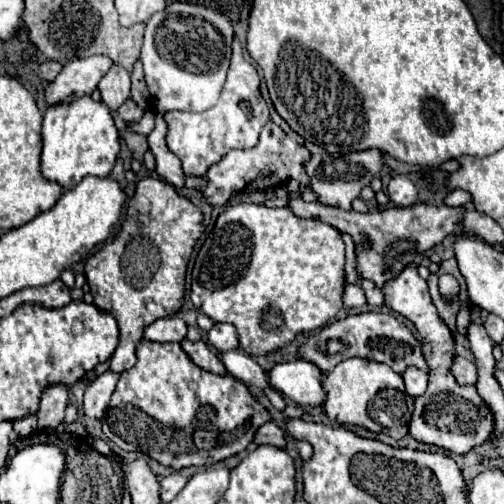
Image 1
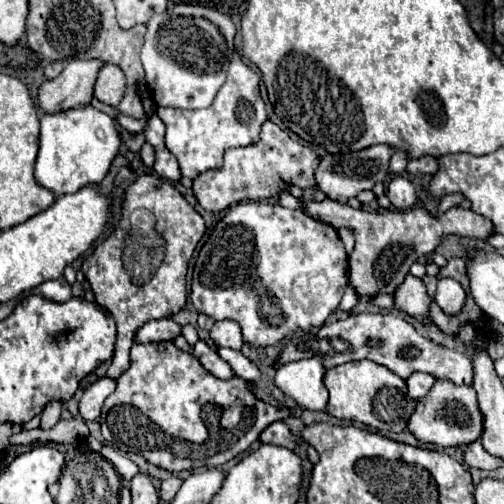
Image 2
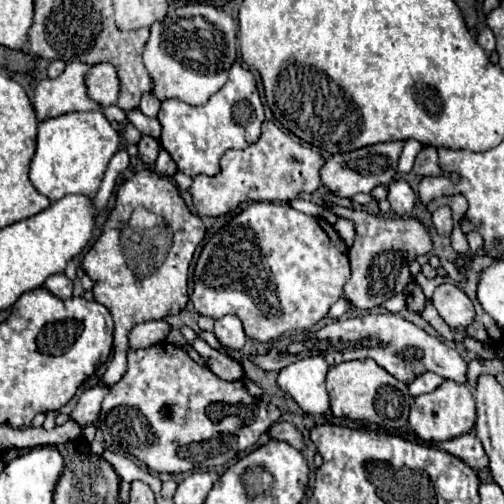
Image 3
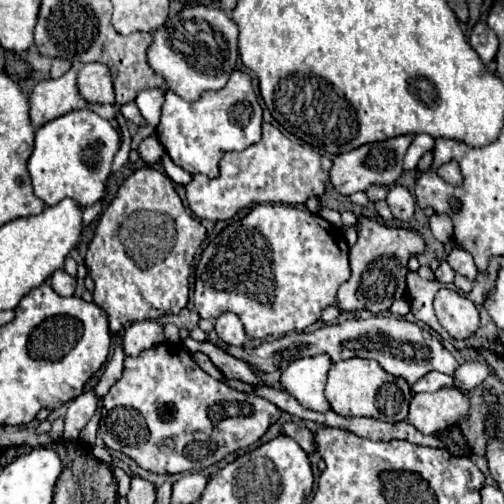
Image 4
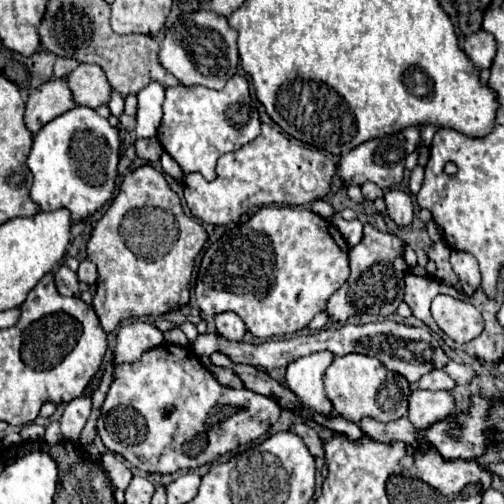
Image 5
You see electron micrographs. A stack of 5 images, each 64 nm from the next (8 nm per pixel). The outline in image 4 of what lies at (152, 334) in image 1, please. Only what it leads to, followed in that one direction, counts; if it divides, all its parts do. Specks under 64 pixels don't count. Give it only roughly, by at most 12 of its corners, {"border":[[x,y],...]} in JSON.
{"border":[[136,322],[124,332],[124,352],[138,356],[164,342],[164,326]]}

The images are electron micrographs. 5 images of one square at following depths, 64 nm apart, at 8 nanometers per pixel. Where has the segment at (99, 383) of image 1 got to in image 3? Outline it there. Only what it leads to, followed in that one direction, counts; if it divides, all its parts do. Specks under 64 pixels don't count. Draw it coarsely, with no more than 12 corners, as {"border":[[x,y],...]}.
{"border":[[106,384],[86,390],[72,418],[80,426],[96,422],[100,404],[110,388]]}

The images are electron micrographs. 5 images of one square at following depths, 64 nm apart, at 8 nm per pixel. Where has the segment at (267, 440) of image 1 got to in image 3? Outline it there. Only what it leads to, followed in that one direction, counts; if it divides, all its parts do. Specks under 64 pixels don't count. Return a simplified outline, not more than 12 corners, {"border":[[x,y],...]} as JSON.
{"border":[[290,422],[272,424],[268,434],[304,450],[300,430]]}

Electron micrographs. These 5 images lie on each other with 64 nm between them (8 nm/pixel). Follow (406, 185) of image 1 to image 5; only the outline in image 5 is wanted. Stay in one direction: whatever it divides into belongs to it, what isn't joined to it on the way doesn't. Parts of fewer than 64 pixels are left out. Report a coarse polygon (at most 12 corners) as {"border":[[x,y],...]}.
{"border":[[388,190],[386,208],[398,226],[414,218],[414,202],[408,192]]}

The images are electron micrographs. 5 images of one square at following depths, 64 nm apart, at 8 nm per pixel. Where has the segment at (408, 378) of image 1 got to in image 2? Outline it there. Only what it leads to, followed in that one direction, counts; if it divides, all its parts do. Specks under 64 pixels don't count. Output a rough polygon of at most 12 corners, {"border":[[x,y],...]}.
{"border":[[412,372],[406,380],[408,396],[422,398],[428,394],[434,376]]}

